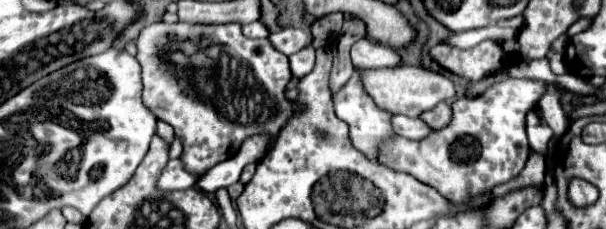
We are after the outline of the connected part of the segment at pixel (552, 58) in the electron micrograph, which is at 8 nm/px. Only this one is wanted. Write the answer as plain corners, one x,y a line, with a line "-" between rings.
551,48
547,53
547,58
549,59
550,67
552,72
556,75
562,75
568,71
568,63
564,59
564,55
554,52

